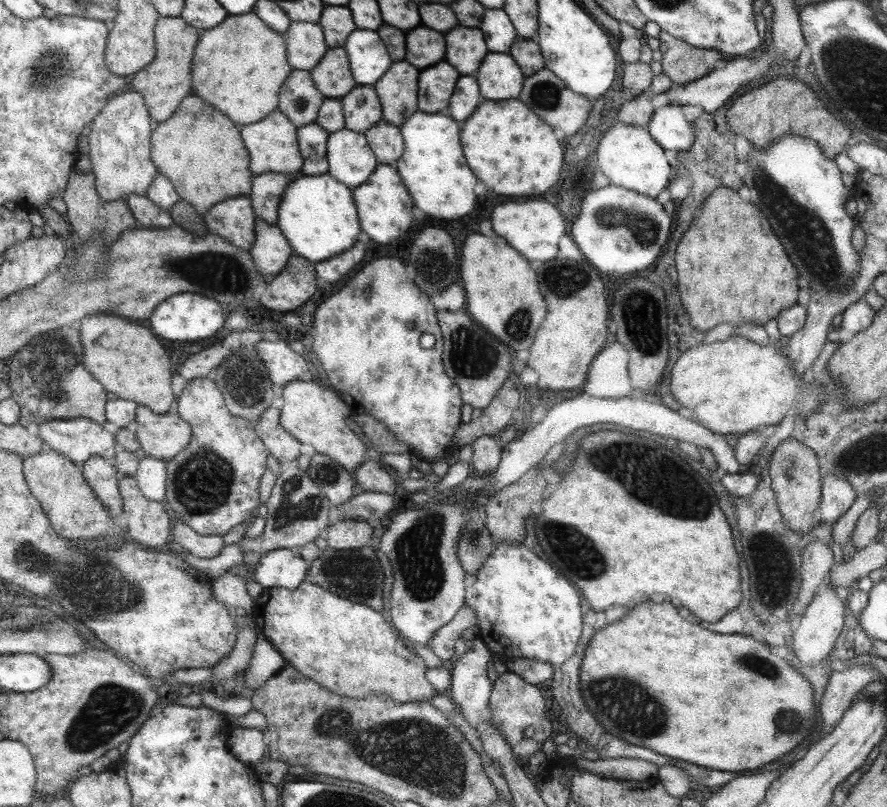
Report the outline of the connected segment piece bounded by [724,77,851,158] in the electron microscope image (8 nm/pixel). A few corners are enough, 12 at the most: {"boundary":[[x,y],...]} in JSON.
{"boundary":[[797,79],[743,93],[724,116],[755,147],[786,134],[825,156],[851,134]]}

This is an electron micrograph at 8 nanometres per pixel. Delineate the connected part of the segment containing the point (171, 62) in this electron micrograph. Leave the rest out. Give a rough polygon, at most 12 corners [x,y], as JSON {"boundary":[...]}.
{"boundary":[[159,17],[155,60],[131,76],[152,121],[191,92],[200,30]]}

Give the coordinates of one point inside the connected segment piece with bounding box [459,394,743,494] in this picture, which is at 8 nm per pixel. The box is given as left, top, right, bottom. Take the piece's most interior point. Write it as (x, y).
(524, 452)

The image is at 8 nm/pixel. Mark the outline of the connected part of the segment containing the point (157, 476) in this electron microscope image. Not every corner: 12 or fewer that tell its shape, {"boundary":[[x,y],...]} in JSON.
{"boundary":[[145,457],[133,478],[146,499],[163,500],[166,462]]}

